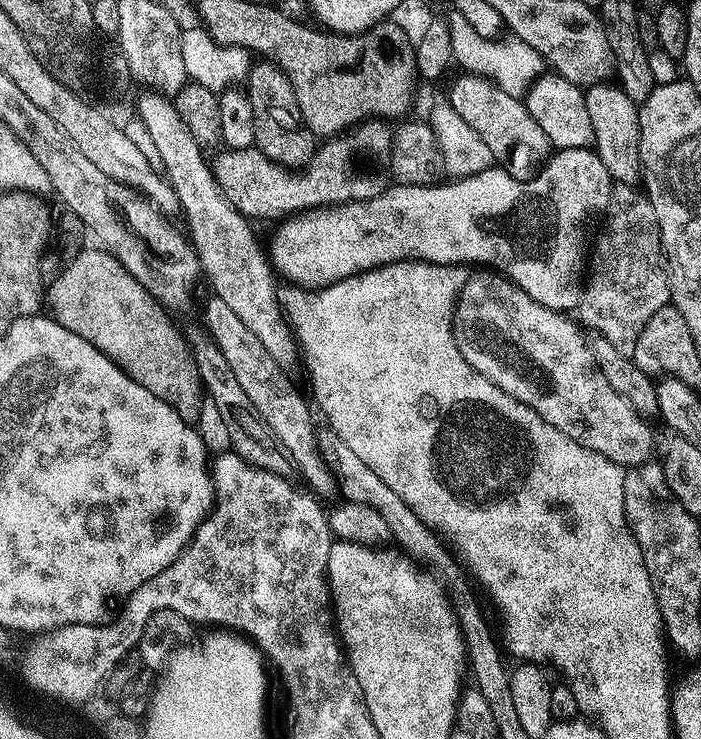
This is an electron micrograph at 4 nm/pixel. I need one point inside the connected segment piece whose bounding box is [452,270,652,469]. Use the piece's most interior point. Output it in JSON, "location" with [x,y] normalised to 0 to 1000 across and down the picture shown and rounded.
{"location":[767,482]}

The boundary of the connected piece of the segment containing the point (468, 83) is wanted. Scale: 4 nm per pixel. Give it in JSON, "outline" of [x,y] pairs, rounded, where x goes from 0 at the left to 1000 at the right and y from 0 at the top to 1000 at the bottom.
{"outline":[[[656,100],[645,116],[642,138],[666,168],[672,171],[699,198],[703,218],[735,244],[746,245],[757,240],[785,210],[785,196],[773,171],[756,160],[756,149],[746,134],[722,127],[722,122],[708,118],[685,103]]]}

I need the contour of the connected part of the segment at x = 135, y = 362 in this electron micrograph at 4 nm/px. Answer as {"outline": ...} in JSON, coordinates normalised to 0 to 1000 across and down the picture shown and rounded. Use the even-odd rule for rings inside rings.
{"outline":[[[143,333],[136,334],[116,336],[114,342],[93,357],[88,371],[83,371],[83,376],[77,376],[67,386],[67,426],[94,441],[94,447],[111,452],[111,457],[123,457],[128,468],[151,479],[151,484],[163,488],[185,512],[191,512],[197,522],[208,522],[214,533],[231,539],[231,544],[254,555],[260,567],[277,571],[288,555],[294,532],[285,514],[280,484],[268,467],[267,453],[260,444],[257,449],[255,441],[240,429],[244,428],[241,418],[220,405],[205,391],[203,382],[197,382],[197,376],[191,376],[191,371],[185,371],[185,365],[174,360],[174,355],[168,355],[168,349],[160,345],[158,340]]]}

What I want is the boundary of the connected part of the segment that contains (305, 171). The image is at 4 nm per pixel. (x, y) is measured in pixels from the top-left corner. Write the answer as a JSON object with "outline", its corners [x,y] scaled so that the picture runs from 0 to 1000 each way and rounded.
{"outline":[[[534,160],[492,181],[464,188],[444,219],[427,230],[392,222],[364,198],[315,204],[308,222],[305,217],[308,246],[320,267],[361,299],[394,300],[435,281],[526,271],[545,263],[556,249],[561,175],[548,168],[552,166],[546,161]]]}

